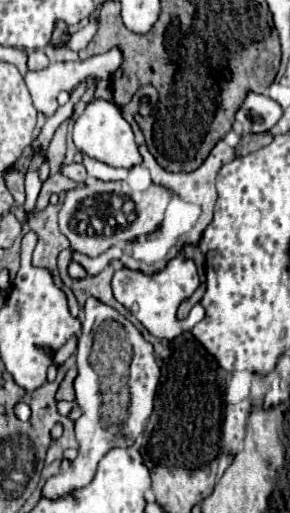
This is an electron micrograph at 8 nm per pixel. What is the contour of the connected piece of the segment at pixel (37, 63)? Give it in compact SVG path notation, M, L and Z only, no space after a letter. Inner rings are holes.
M36 50L28 54L28 70L44 70L48 66L48 58L44 52Z

